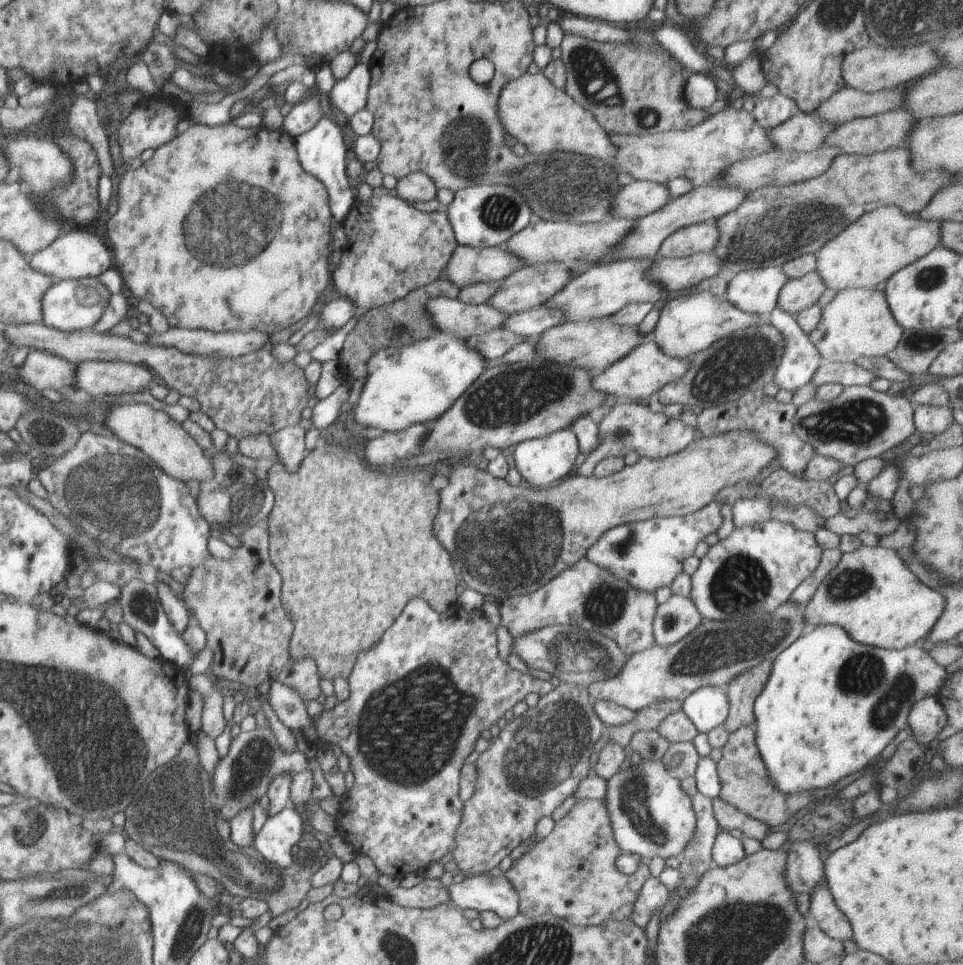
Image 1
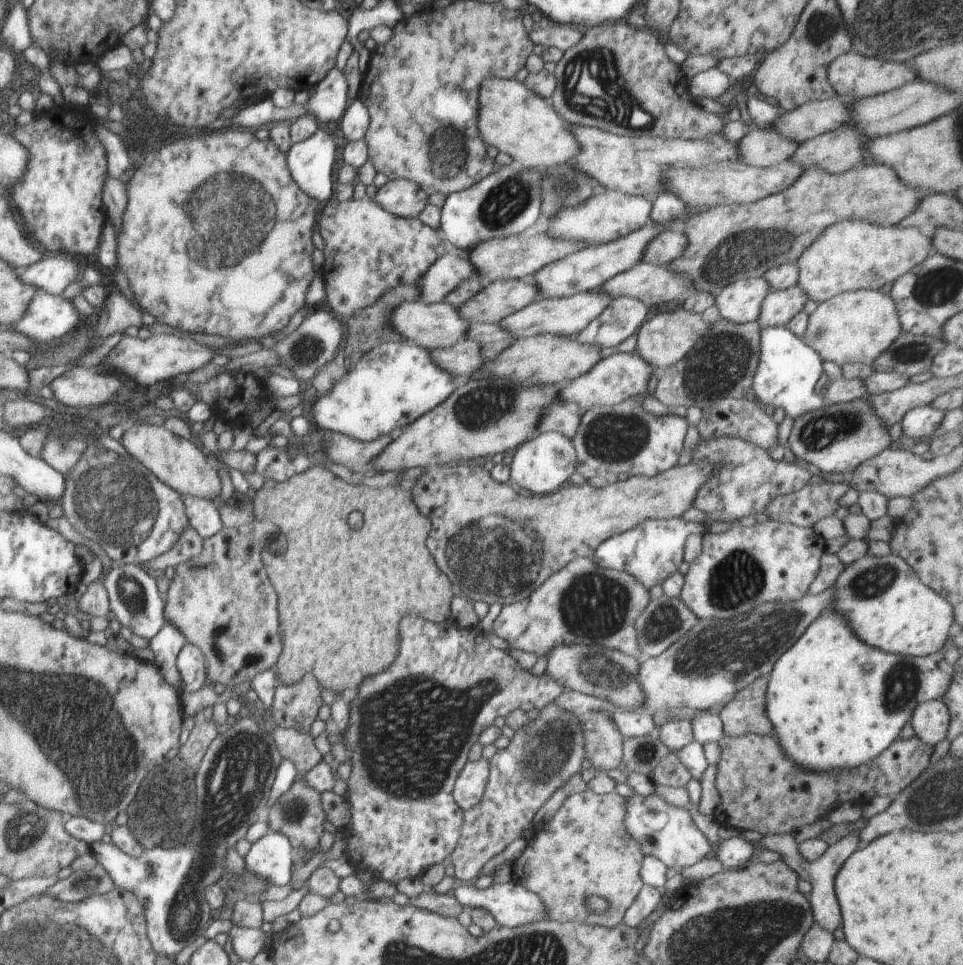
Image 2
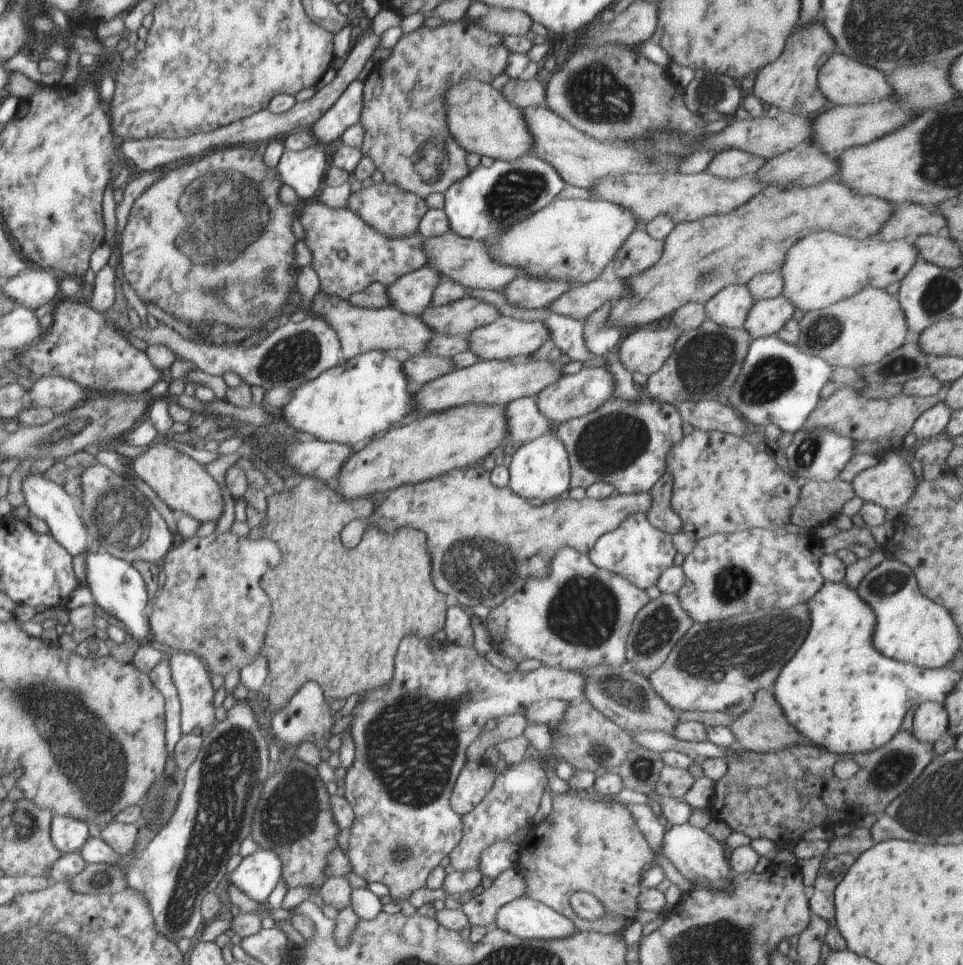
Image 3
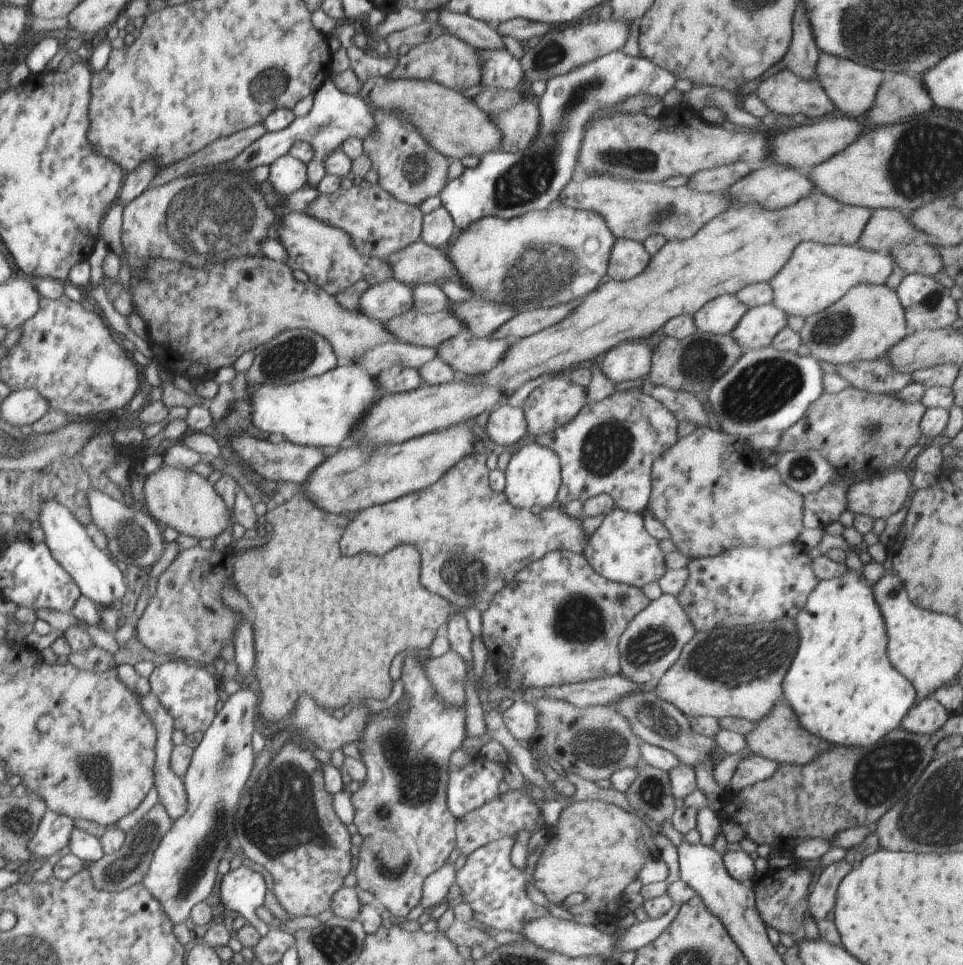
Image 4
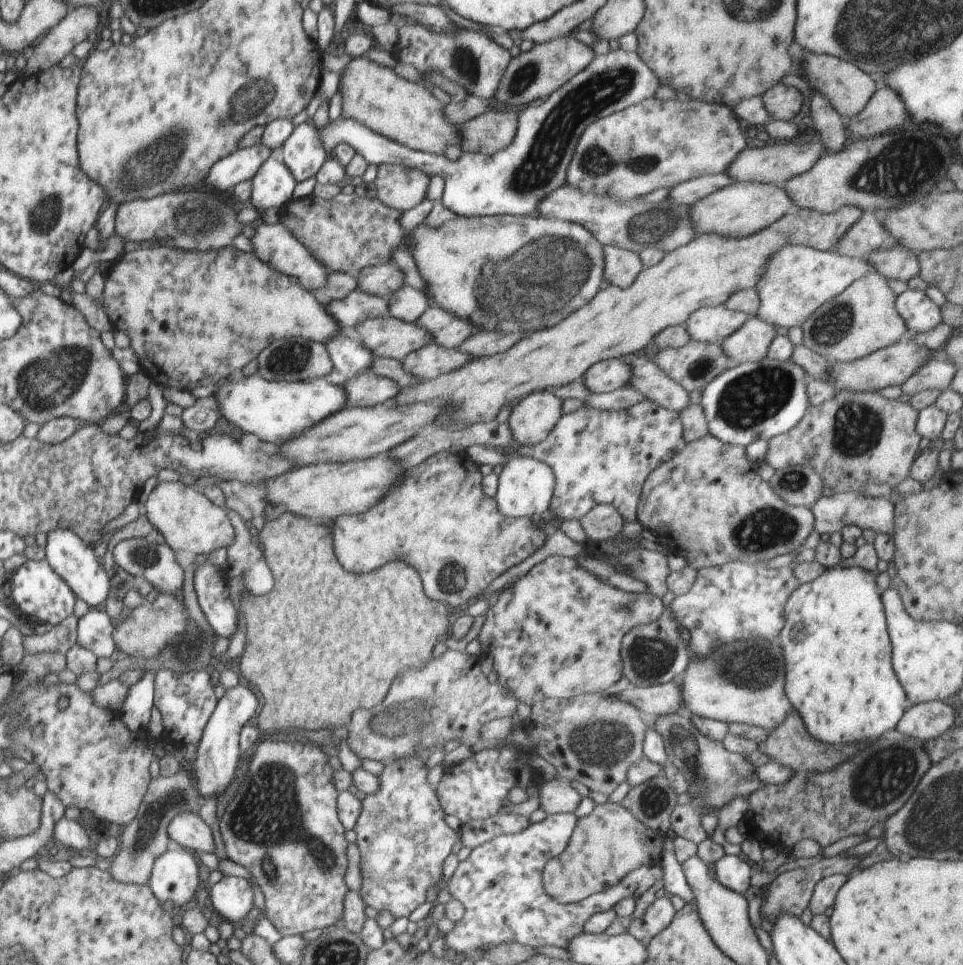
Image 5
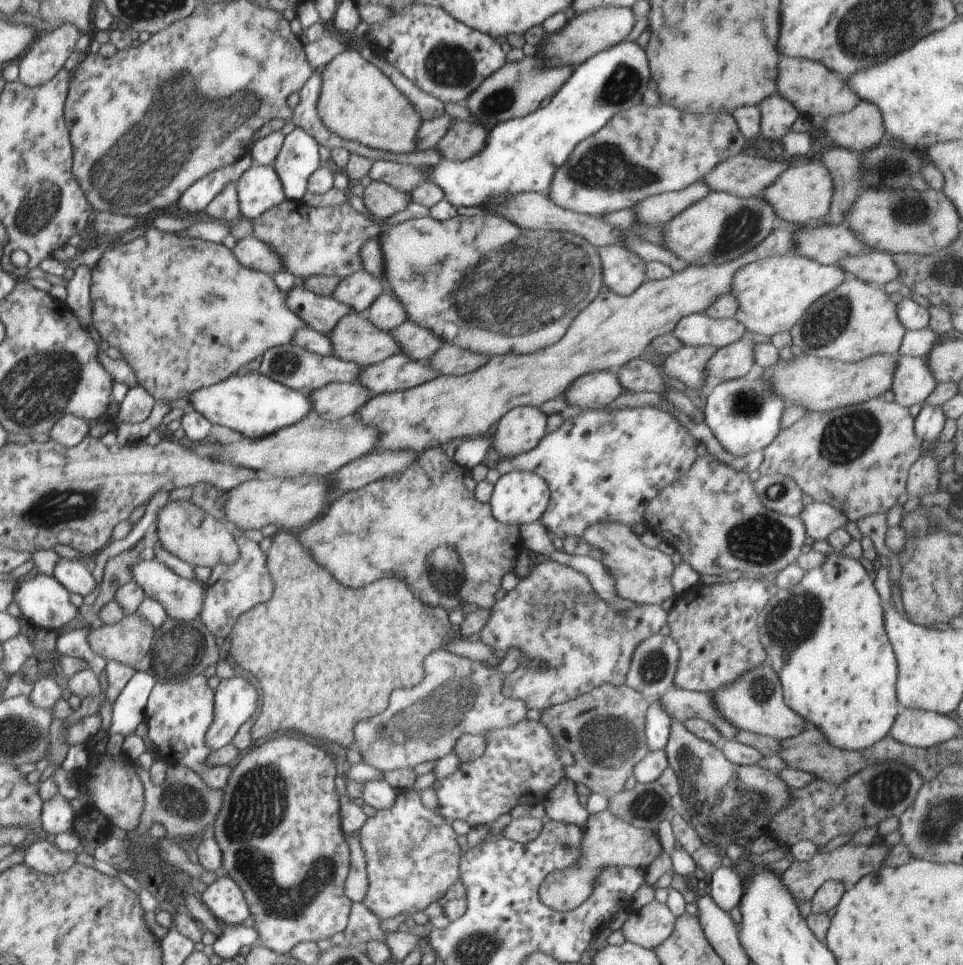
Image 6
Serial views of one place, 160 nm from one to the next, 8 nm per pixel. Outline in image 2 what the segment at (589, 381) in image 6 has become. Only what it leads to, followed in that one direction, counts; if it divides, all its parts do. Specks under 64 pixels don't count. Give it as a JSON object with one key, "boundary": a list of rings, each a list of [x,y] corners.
{"boundary":[[[678,306],[672,312],[659,313],[648,322],[642,323],[637,330],[636,352],[652,369],[661,371],[684,358],[686,353],[695,346],[696,341],[708,330],[708,327],[711,327],[711,324],[704,322],[702,314],[684,311]]]}

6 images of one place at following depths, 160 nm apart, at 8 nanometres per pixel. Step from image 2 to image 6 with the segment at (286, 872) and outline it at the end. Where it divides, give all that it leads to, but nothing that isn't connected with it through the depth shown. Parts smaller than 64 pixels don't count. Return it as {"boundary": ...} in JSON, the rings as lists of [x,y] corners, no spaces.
{"boundary":[[[227,876],[212,882],[199,897],[224,925],[240,925],[251,916],[242,888]]]}

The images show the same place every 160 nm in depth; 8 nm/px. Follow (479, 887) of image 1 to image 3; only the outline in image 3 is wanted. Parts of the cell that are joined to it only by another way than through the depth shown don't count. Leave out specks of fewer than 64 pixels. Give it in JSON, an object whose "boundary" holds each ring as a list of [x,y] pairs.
{"boundary":[[[528,896],[505,904],[498,911],[495,926],[521,939],[541,941],[569,939],[578,932],[569,918]]]}

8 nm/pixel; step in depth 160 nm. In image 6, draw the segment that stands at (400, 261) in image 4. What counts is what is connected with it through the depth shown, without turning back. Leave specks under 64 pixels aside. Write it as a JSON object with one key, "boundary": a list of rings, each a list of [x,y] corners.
{"boundary":[[[362,270],[343,277],[332,297],[361,313],[385,292],[384,287],[382,279]]]}

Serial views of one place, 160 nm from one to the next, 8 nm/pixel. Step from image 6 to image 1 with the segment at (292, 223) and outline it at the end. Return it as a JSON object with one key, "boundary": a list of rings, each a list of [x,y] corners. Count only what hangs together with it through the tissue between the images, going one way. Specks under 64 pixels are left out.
{"boundary":[[[415,172],[397,180],[396,194],[408,204],[428,202],[436,199],[435,182],[426,173]]]}

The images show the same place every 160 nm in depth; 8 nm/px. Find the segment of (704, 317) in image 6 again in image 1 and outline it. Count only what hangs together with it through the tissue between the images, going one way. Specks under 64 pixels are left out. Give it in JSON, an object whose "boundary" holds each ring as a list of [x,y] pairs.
{"boundary":[[[754,267],[730,279],[724,297],[742,312],[766,319],[777,307],[778,293],[788,280],[780,267]]]}

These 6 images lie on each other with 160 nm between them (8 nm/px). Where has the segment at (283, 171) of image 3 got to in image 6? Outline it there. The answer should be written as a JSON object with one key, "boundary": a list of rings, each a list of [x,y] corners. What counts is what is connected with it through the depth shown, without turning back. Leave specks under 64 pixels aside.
{"boundary":[[[254,163],[240,176],[235,186],[238,190],[241,218],[248,221],[253,221],[269,209],[279,206],[286,199],[280,176],[272,165]]]}

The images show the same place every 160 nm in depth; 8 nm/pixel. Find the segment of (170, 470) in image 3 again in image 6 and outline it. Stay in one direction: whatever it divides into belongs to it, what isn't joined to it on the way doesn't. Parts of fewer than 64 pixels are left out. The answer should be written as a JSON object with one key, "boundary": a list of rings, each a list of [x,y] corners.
{"boundary":[[[168,500],[158,511],[159,544],[173,556],[192,564],[192,566],[206,566],[214,568],[218,564],[232,564],[238,558],[239,547],[234,536],[228,532],[222,519],[215,519],[207,515],[198,504],[191,500]]]}

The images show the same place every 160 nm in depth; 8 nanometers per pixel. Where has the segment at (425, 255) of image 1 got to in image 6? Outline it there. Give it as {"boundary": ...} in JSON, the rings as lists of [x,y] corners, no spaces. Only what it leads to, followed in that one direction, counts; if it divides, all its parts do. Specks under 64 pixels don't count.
{"boundary":[[[248,236],[238,240],[232,248],[236,260],[251,270],[267,273],[274,276],[278,272],[284,272],[284,264],[280,260],[280,252],[274,252],[264,240],[258,240],[256,236]]]}

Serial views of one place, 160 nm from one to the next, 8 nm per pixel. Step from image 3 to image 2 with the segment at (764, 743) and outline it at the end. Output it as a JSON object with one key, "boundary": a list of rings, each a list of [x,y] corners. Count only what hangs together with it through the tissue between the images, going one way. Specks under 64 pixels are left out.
{"boundary":[[[757,678],[738,691],[731,704],[719,709],[723,731],[730,737],[773,734],[773,722],[765,707],[767,678]]]}

